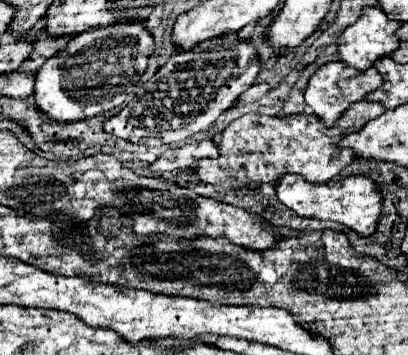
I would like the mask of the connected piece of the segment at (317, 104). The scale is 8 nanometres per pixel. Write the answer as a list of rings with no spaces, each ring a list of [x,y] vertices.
[[[329,61],[323,67],[319,67],[315,71],[315,75],[309,79],[309,85],[305,89],[305,103],[313,109],[313,113],[323,119],[323,123],[327,127],[331,127],[335,123],[335,119],[339,119],[339,115],[355,101],[365,99],[365,95],[373,89],[377,89],[383,83],[381,75],[377,73],[375,67],[369,67],[367,71],[355,71],[351,65],[341,63],[341,61]]]

